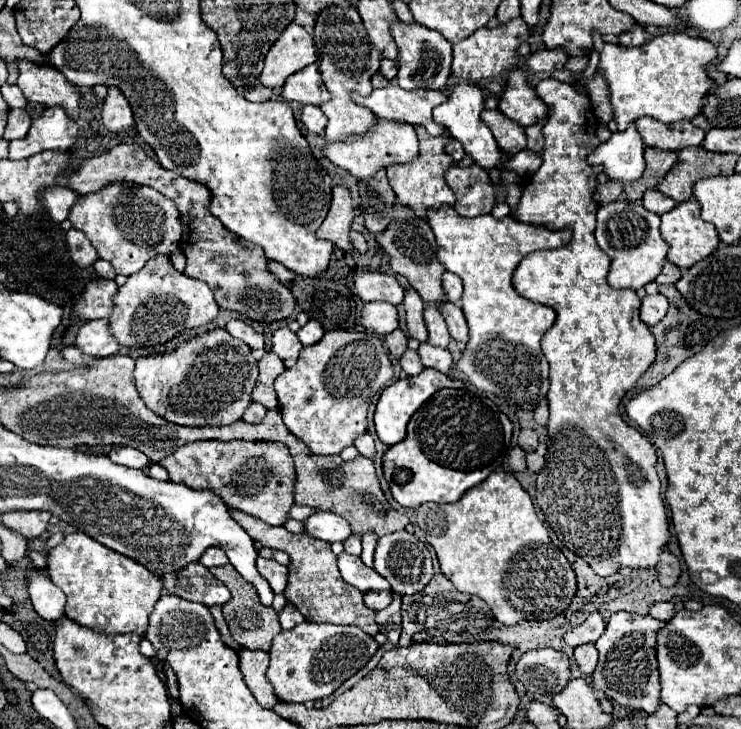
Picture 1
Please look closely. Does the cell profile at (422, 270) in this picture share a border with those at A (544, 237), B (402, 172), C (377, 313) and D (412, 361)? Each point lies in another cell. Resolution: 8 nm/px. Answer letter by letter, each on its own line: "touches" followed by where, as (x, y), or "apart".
A: touches (436, 244)
B: touches (411, 209)
C: apart
D: apart

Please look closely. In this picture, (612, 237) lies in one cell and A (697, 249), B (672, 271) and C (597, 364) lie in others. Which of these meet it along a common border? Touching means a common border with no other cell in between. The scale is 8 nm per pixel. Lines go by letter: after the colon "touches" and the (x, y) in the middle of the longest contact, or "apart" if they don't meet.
A: touches (662, 238)
B: touches (660, 271)
C: touches (608, 272)

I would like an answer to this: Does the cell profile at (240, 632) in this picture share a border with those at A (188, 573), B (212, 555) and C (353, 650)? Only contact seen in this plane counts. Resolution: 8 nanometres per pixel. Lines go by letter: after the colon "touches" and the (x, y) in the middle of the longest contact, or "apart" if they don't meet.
A: touches (223, 584)
B: touches (219, 565)
C: touches (272, 639)

